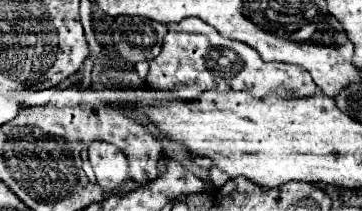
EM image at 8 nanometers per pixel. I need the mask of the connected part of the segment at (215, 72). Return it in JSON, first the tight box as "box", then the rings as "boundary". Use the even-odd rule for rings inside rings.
{"box":[145,19,315,101],"boundary":[[[183,19],[181,23],[169,23],[167,35],[163,39],[161,53],[151,61],[145,83],[149,87],[169,89],[177,99],[193,101],[199,99],[199,93],[205,89],[247,89],[253,97],[265,95],[285,95],[285,91],[295,91],[295,97],[309,97],[315,93],[311,75],[287,63],[267,63],[263,61],[253,47],[237,43],[233,39],[221,37],[219,31],[213,31],[201,19]]]}

